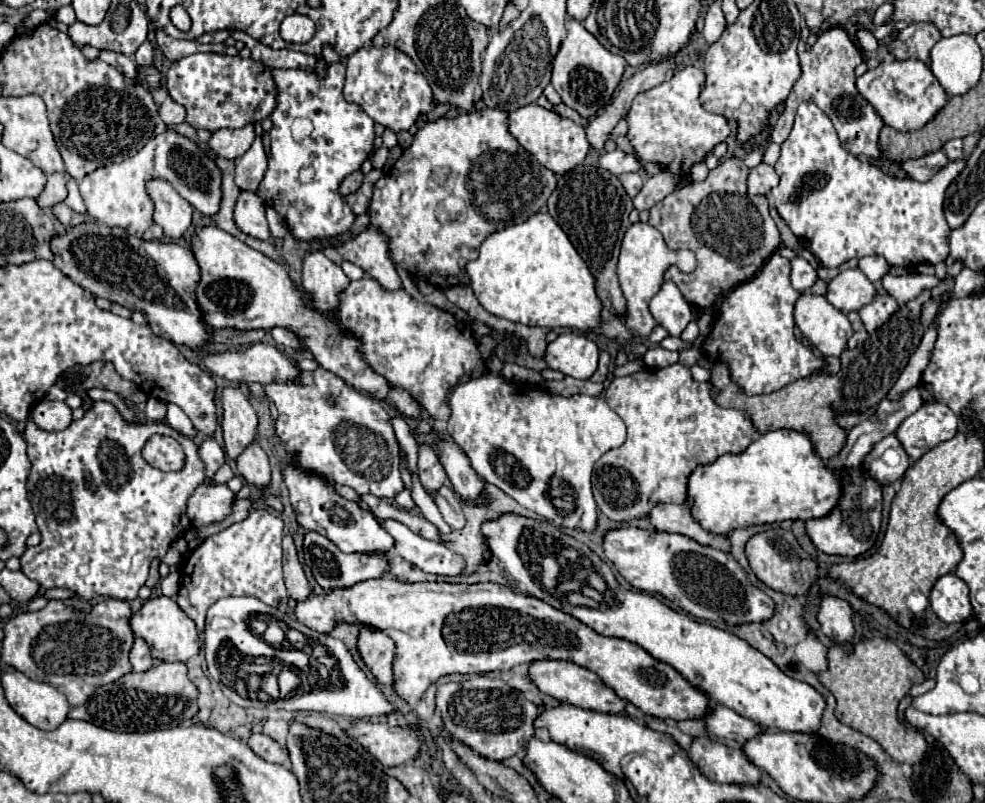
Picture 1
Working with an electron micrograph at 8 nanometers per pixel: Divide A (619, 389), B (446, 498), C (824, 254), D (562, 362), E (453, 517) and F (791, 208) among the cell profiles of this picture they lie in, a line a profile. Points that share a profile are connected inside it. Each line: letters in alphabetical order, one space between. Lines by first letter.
A
B E
C F
D

